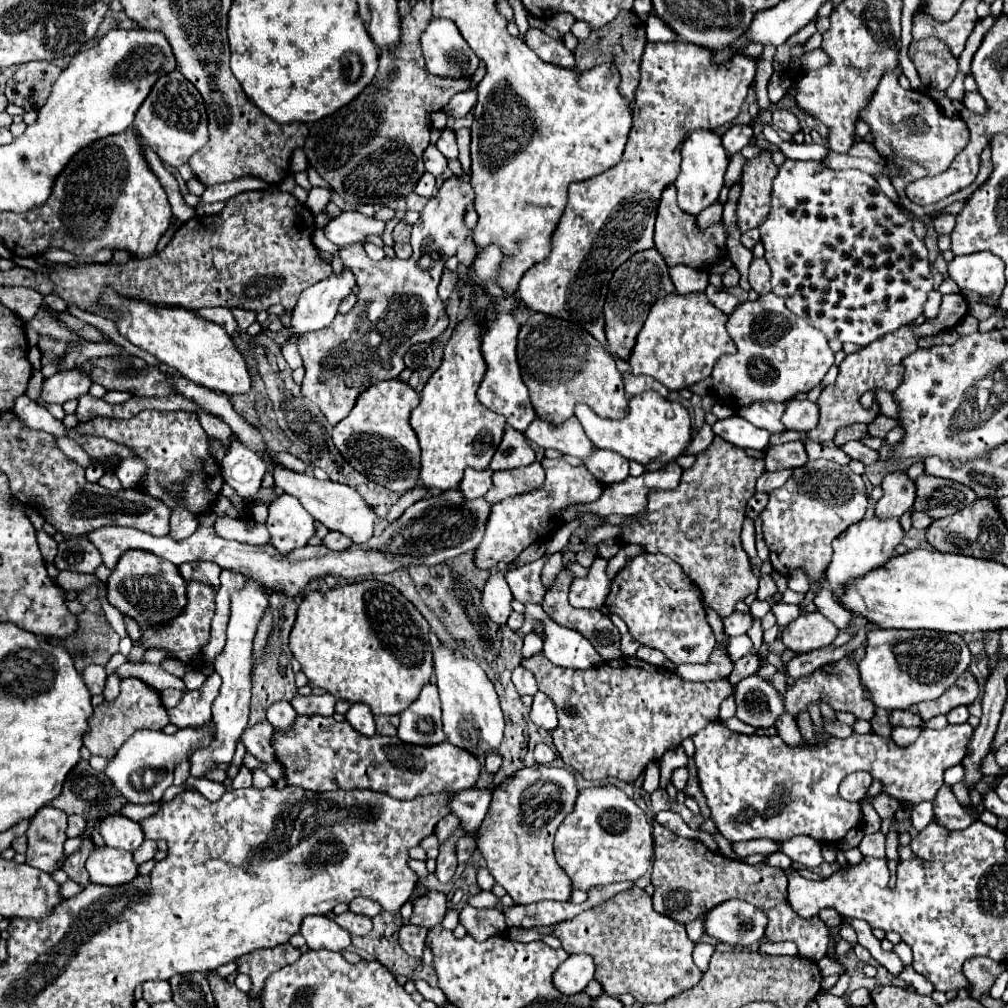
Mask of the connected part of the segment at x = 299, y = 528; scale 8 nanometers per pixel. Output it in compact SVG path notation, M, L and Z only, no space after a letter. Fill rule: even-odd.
M280 495L268 507L266 527L270 531L270 543L282 555L304 547L314 535L314 517L292 495Z

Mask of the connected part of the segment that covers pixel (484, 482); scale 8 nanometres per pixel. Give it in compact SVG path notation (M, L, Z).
M466 469L464 477L460 481L460 489L464 493L466 499L474 499L474 497L482 497L488 489L492 487L492 469Z

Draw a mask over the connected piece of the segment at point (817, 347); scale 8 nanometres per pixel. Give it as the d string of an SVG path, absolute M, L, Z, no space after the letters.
M764 293L756 301L740 303L738 309L728 317L728 333L736 343L738 351L734 355L720 357L712 369L712 389L720 403L740 409L752 405L754 401L790 401L796 393L808 393L814 389L830 365L834 363L834 351L828 347L828 339L822 331L810 327L798 315L794 315L782 301L782 297L774 293Z

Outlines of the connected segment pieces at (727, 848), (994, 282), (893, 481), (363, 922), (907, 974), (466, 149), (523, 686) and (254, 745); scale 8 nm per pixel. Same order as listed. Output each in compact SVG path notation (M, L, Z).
M714 833L714 839L718 841L718 847L720 847L720 853L722 853L722 855L726 855L726 857L730 857L730 859L742 859L742 857L738 857L738 855L734 853L732 843L730 843L730 841L726 841L720 833Z
M988 251L954 257L948 261L948 277L954 279L962 291L970 289L986 297L998 297L1006 285L1002 259Z
M892 471L888 475L884 475L882 479L882 499L876 503L876 515L878 517L900 517L904 511L910 511L916 499L916 485L914 481L906 475L906 471Z
M350 911L342 913L342 915L330 915L342 929L346 929L350 935L366 935L372 929L372 919L370 917L362 917L362 915L354 915Z
M906 965L898 977L902 981L906 981L908 985L912 985L920 995L932 995L932 991L934 991L934 985L930 985L930 981L926 981L926 977L916 973L910 965Z
M458 129L456 131L458 139L458 161L462 163L462 171L470 173L470 129Z
M518 665L518 667L514 669L514 673L512 673L512 683L516 685L516 691L518 691L520 695L536 695L536 691L538 691L538 685L536 685L534 675L532 675L528 669L524 669L522 665Z
M264 719L260 723L256 723L254 727L248 727L242 733L242 743L244 747L260 761L272 761L272 747L270 747L270 737L272 737L274 727Z

